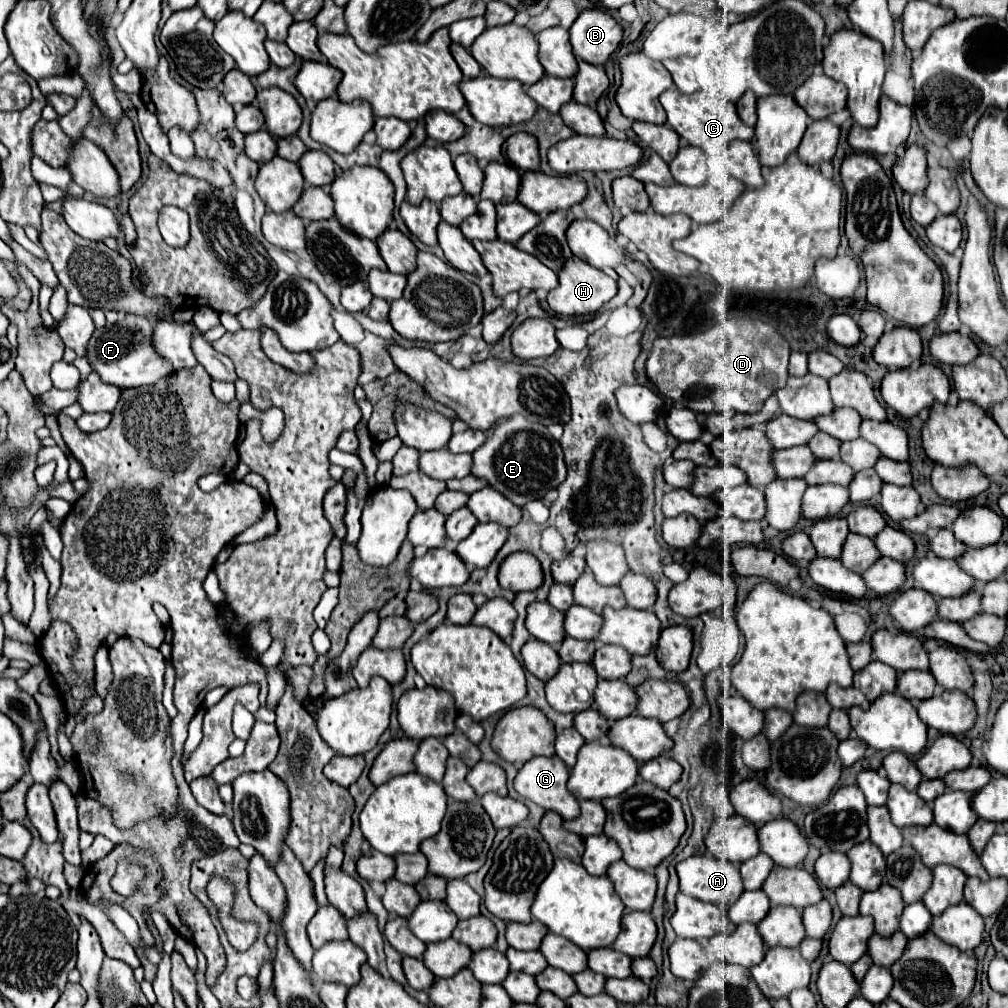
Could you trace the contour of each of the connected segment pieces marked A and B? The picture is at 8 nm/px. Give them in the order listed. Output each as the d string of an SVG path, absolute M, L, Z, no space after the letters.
M693 855L677 863L677 875L681 893L707 903L729 907L743 893L739 867L729 861L719 861L713 855Z
M585 9L569 33L575 57L591 65L607 63L623 39L623 27L601 9Z

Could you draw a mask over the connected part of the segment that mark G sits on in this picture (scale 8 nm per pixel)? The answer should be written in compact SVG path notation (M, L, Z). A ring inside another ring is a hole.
M553 755L553 757L535 757L531 761L527 761L517 777L515 777L515 791L525 797L525 799L531 799L533 803L537 803L539 807L547 809L547 811L555 811L559 813L563 819L575 819L579 817L579 803L577 799L567 791L567 779L569 779L569 769L565 767L565 763Z

